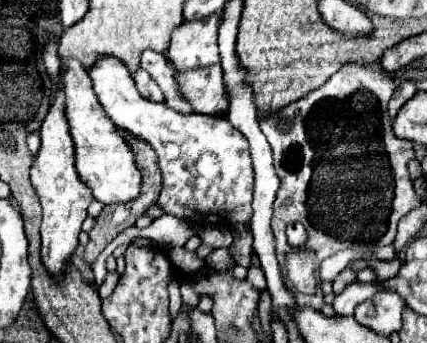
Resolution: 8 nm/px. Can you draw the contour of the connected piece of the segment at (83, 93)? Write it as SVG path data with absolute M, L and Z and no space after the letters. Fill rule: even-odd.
M49 37L45 51L43 51L47 73L51 75L55 89L65 91L65 105L67 105L67 119L71 127L71 137L75 141L75 167L83 183L93 191L93 197L105 205L109 203L127 203L133 201L141 193L143 173L135 163L135 153L127 137L121 133L121 129L111 121L109 115L105 115L105 109L101 107L99 99L95 97L91 77L87 71L75 63L69 61L67 71L61 71L61 63L57 57L57 39Z

